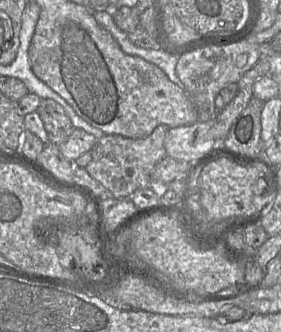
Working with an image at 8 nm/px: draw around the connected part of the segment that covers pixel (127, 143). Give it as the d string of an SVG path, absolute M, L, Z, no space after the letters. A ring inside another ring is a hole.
M159 125L147 137L138 139L104 134L91 149L92 159L85 167L86 172L117 199L129 198L137 189L156 186L153 169L166 156L164 138L168 129L166 125Z

